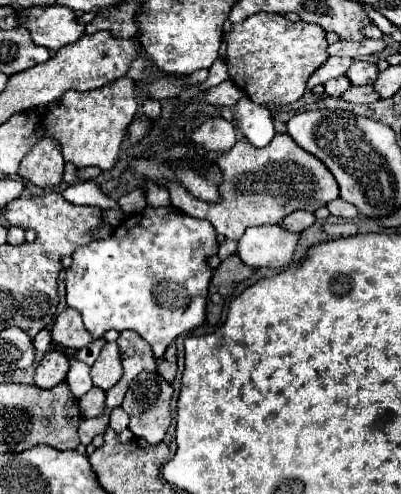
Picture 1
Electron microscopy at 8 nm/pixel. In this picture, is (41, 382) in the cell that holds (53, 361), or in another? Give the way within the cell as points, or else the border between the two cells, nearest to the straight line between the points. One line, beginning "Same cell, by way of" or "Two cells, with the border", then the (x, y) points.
Same cell, by way of (46, 372)

